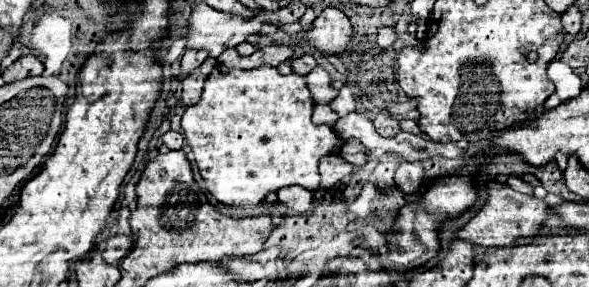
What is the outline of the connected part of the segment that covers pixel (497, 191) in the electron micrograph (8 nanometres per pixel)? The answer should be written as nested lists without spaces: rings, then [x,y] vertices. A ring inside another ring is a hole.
[[[488,182],[486,194],[488,194],[486,204],[474,214],[474,218],[466,226],[458,230],[456,236],[460,240],[466,240],[478,246],[508,246],[518,236],[534,236],[540,230],[544,218],[548,216],[548,204],[544,200],[528,196],[528,194],[520,194],[508,188],[506,184]]]

